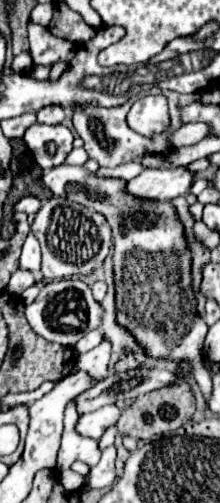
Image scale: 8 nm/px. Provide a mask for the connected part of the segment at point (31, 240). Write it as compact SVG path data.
M32 234L26 236L18 262L20 262L20 268L30 270L38 276L38 272L40 272L40 244Z

